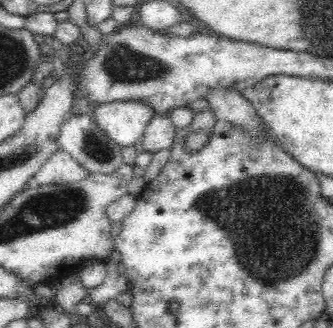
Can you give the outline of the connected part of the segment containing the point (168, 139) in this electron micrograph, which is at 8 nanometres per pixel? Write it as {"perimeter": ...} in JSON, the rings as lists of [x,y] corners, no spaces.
{"perimeter":[[[154,114],[146,124],[138,147],[140,150],[152,153],[169,148],[174,143],[176,131],[177,127],[172,124],[169,115]]]}

